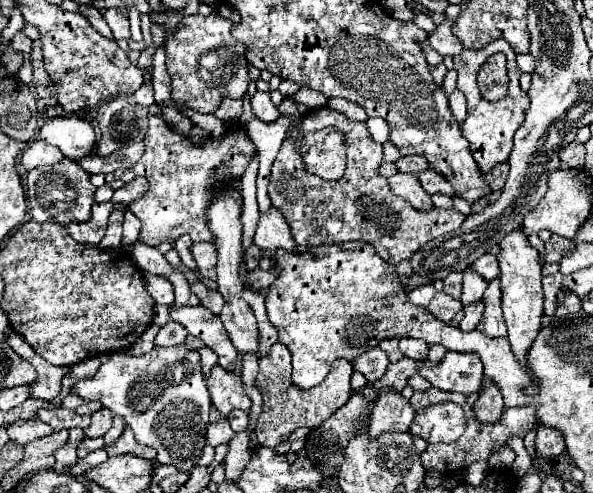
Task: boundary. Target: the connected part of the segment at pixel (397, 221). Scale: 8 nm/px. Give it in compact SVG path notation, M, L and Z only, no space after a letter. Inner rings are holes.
M329 107L313 109L301 119L297 131L289 133L283 139L269 175L271 205L279 209L287 219L297 245L297 253L305 253L317 245L367 241L375 245L375 251L387 263L397 265L403 259L409 259L427 241L461 227L465 215L461 215L455 207L451 209L433 207L429 211L419 211L405 199L393 195L387 179L379 177L377 173L377 167L381 163L383 163L383 147L371 141L365 123L351 121ZM325 127L341 129L345 135L347 169L339 181L325 181L313 173L307 173L305 163L301 161L301 153L297 149L297 145L301 145L303 133L319 131Z

